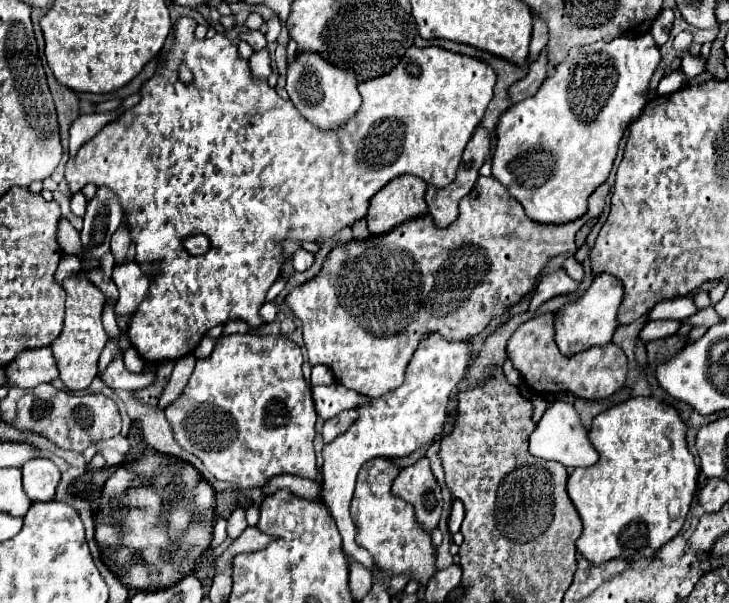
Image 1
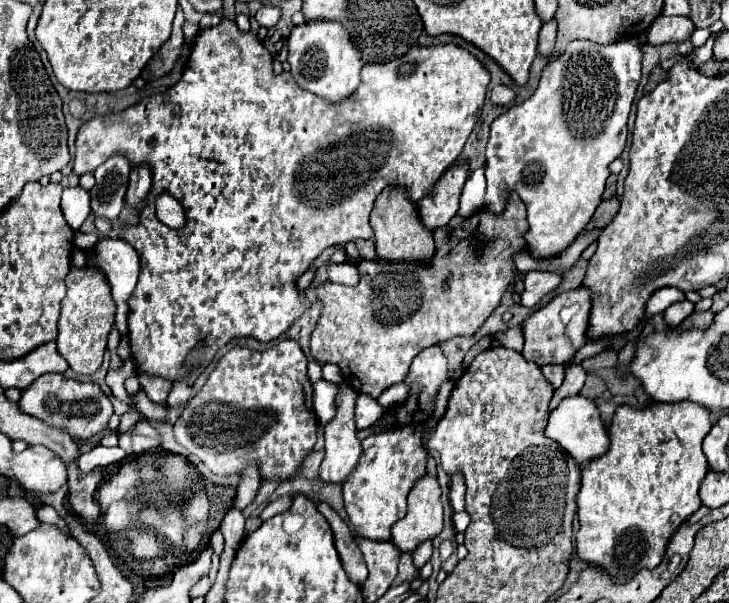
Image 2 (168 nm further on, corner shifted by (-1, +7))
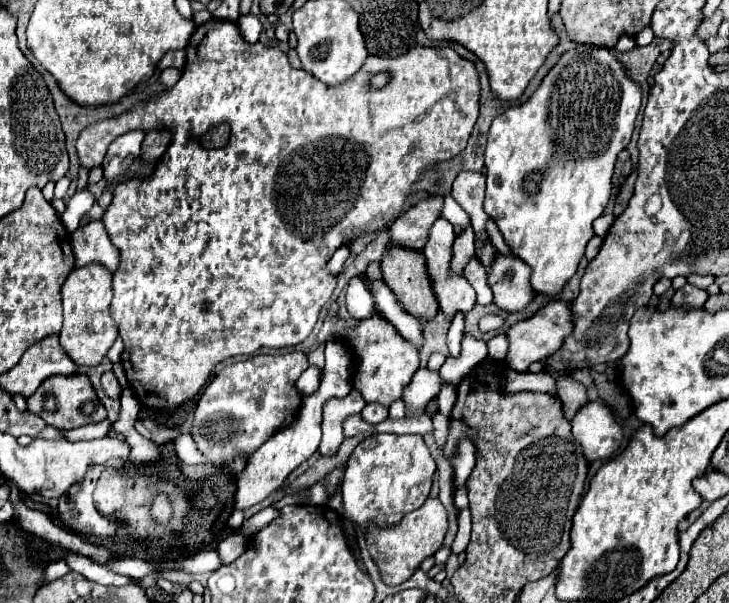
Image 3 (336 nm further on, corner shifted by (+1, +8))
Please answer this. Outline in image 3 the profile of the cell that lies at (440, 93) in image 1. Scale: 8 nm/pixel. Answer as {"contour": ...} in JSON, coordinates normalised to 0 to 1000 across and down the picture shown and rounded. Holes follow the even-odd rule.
{"contour":[[[287,32],[284,38],[273,41],[265,51],[254,85],[257,85],[257,101],[251,111],[251,124],[237,144],[226,148],[218,158],[210,158],[207,164],[185,171],[182,181],[177,181],[174,187],[163,194],[122,207],[119,214],[114,214],[106,234],[106,257],[108,257],[111,277],[128,280],[141,270],[150,237],[166,221],[187,214],[193,214],[199,221],[210,214],[235,221],[235,237],[229,250],[224,254],[224,260],[218,264],[210,290],[199,300],[180,297],[174,303],[166,303],[158,313],[155,337],[141,357],[144,380],[155,406],[166,416],[166,436],[160,449],[155,453],[158,483],[155,483],[155,499],[152,499],[152,526],[158,529],[163,542],[163,556],[171,569],[171,579],[166,585],[166,605],[171,612],[171,622],[177,629],[177,638],[185,658],[196,672],[210,675],[210,678],[240,678],[243,672],[265,662],[284,635],[292,609],[311,592],[333,589],[333,585],[344,589],[358,575],[369,575],[369,579],[399,575],[421,562],[435,536],[440,509],[451,499],[460,479],[460,459],[446,449],[446,436],[451,433],[451,426],[460,420],[460,413],[465,413],[476,400],[484,400],[490,393],[498,393],[498,390],[506,390],[525,376],[539,373],[539,367],[550,357],[553,337],[567,303],[578,294],[578,287],[583,287],[588,277],[605,267],[621,264],[638,247],[646,214],[657,191],[657,161],[660,161],[657,124],[652,118],[649,101],[630,95],[616,78],[575,78],[572,75],[561,81],[558,91],[542,95],[542,98],[525,98],[525,95],[509,91],[481,131],[460,144],[443,141],[429,124],[418,121],[416,114],[402,114],[394,101],[394,91],[385,81],[374,81],[361,71],[339,71],[328,58],[325,41],[317,35]],[[517,121],[534,121],[534,138],[523,148],[512,148],[506,141],[509,128]],[[300,204],[311,204],[317,211],[314,237],[306,247],[276,244],[273,237],[276,224],[281,224]]]}

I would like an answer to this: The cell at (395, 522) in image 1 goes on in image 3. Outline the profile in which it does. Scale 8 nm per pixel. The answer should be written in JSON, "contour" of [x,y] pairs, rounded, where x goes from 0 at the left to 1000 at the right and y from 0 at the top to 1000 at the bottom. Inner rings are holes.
{"contour":[[[514,718],[509,725],[501,725],[487,748],[481,751],[473,778],[473,794],[471,794],[471,854],[484,864],[487,871],[503,877],[509,867],[517,874],[534,874],[545,871],[558,851],[575,844],[591,811],[597,784],[597,765],[580,735],[578,721],[542,721],[542,718]]]}

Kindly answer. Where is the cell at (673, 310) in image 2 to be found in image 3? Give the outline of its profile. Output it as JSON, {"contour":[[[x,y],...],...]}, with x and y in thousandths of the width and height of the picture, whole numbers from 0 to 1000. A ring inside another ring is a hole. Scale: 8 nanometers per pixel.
{"contour":[[[940,473],[937,479],[931,479],[931,483],[926,483],[926,489],[923,489],[923,496],[920,496],[920,506],[923,509],[942,509],[942,512],[959,512],[959,509],[964,509],[964,502],[970,499],[970,483],[964,483],[964,479],[956,479],[956,476],[951,476],[951,473]]]}

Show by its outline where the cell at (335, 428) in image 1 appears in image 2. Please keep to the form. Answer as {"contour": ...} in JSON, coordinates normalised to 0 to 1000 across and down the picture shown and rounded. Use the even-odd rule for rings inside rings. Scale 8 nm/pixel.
{"contour":[[[492,653],[490,670],[487,670],[487,700],[490,700],[492,713],[512,706],[512,700],[517,700],[523,693],[523,687],[528,687],[528,677],[517,663],[512,663],[501,653]]]}

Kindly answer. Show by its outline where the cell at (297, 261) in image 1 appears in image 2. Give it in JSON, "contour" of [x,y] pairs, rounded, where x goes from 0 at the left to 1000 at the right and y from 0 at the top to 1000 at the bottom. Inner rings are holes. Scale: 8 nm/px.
{"contour":[[[451,438],[451,461],[462,471],[487,474],[492,471],[492,448],[484,438]]]}

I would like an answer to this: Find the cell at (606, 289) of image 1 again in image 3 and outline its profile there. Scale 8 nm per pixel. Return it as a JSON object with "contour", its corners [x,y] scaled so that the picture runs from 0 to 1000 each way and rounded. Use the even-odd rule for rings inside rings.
{"contour":[[[756,499],[745,512],[739,512],[728,529],[712,532],[698,542],[698,585],[695,585],[695,609],[704,615],[723,615],[723,609],[734,599],[745,599],[750,589],[759,589],[775,566],[778,556],[786,549],[786,519],[783,502],[778,499]]]}

